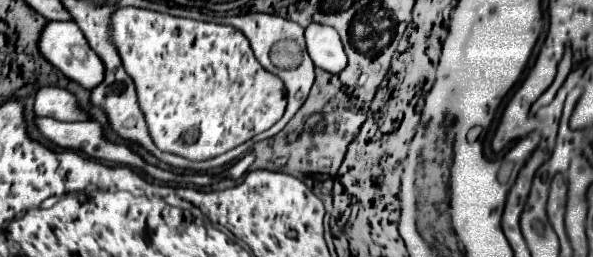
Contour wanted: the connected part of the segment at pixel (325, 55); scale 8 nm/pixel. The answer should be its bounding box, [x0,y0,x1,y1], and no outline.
[304,23,346,73]

